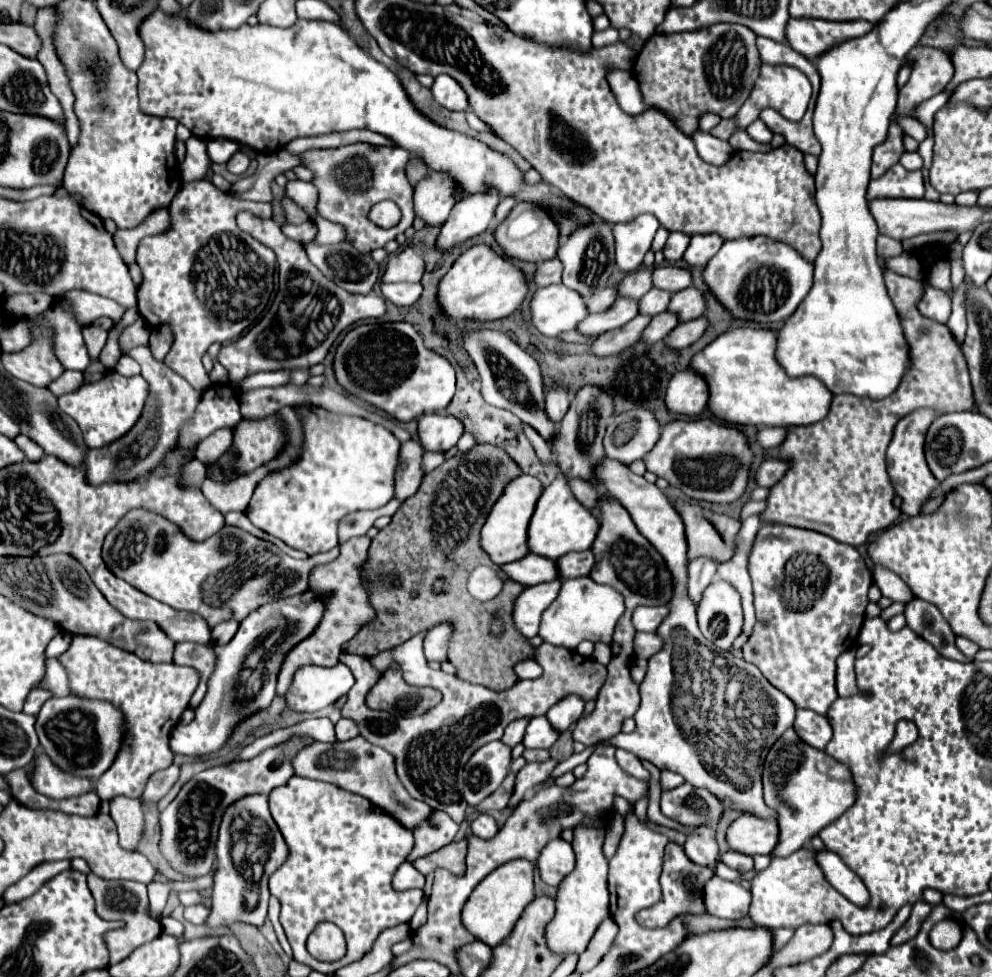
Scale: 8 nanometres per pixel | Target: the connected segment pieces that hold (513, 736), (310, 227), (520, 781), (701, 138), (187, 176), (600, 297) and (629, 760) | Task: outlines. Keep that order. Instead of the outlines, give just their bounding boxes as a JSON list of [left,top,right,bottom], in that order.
[[502,716,532,746],[282,222,318,244],[510,758,558,808],[692,130,734,166],[182,140,210,182],[586,288,618,312],[616,750,650,780]]

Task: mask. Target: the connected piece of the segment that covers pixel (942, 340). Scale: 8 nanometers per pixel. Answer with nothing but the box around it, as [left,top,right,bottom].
[762,270,974,548]

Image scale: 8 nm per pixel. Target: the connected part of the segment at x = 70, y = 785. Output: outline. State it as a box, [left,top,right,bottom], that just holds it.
[32,754,94,798]

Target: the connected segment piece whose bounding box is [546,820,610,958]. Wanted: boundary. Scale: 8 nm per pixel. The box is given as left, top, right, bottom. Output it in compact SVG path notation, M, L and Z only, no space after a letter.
M584 820L584 826L574 830L574 854L576 854L576 868L562 880L558 888L556 898L556 916L546 928L546 940L548 946L552 946L552 952L560 954L562 958L570 952L582 954L588 946L590 938L594 936L596 928L602 920L606 920L608 914L608 860L602 854L602 842L604 832L594 830L590 826L590 820Z

